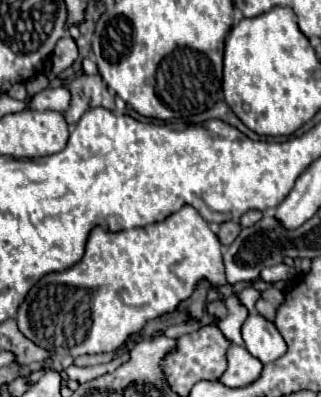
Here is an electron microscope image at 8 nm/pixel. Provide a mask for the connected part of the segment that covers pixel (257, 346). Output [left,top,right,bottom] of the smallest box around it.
[241,313,287,363]

